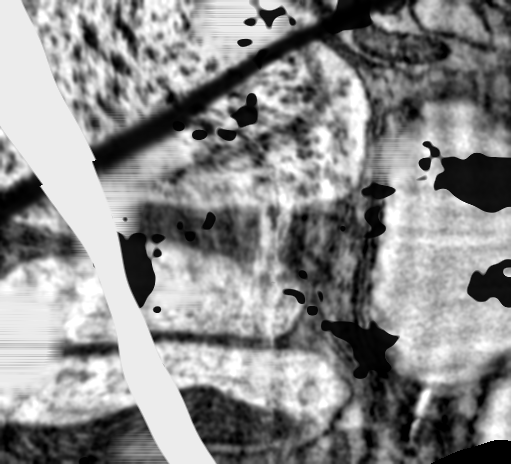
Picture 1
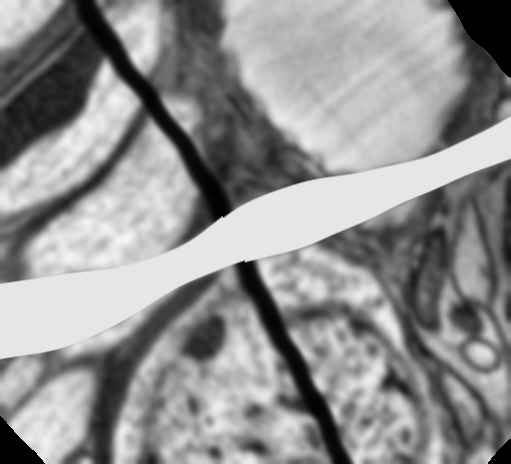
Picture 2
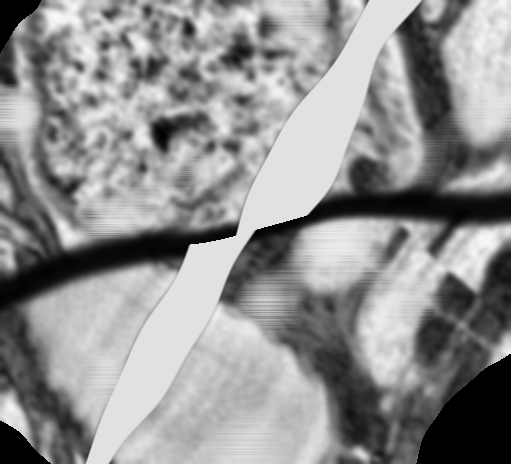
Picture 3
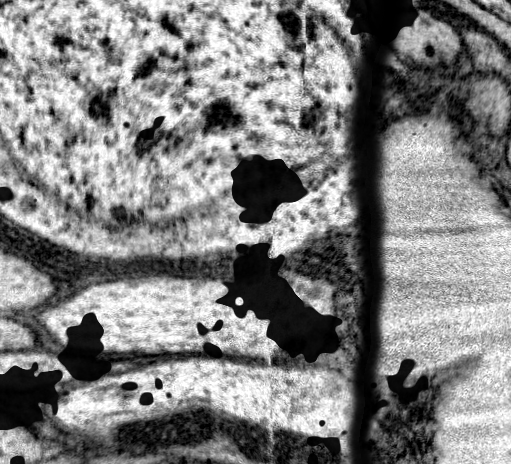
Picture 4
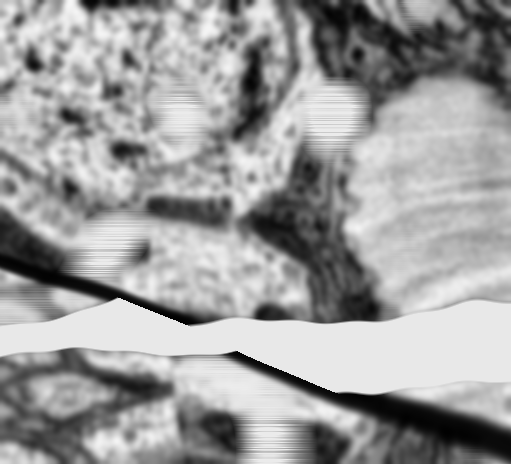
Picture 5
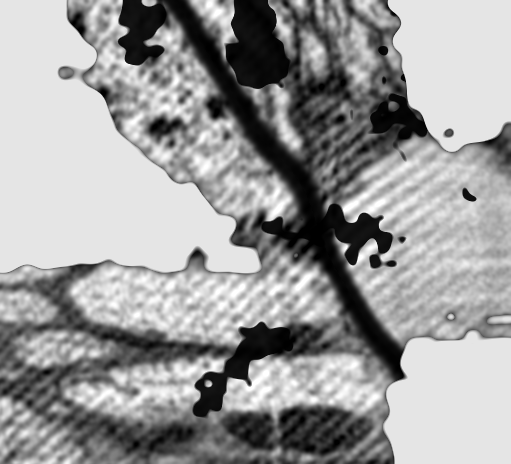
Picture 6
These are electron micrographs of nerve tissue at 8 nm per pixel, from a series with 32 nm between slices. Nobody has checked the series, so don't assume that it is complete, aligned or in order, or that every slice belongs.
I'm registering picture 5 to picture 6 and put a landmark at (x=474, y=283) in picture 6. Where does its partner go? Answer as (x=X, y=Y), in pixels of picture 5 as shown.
(x=472, y=215)

